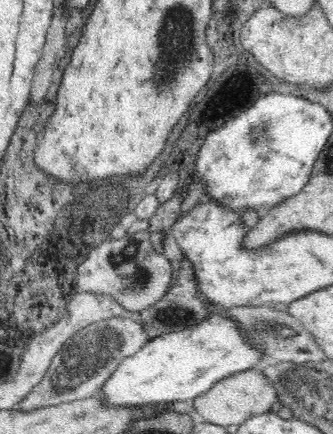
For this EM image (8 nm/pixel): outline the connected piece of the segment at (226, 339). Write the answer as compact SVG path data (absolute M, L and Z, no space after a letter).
M210 313L207 319L203 319L201 323L197 323L197 325L189 325L187 329L183 329L183 331L164 331L157 332L152 334L151 339L139 350L135 355L128 356L123 358L121 363L116 367L115 372L110 374L110 379L103 385L101 391L103 392L103 400L107 402L107 405L112 405L113 407L139 407L139 405L147 405L147 404L167 404L172 405L176 402L184 402L195 400L198 396L201 396L203 393L209 392L217 383L220 383L224 378L233 376L234 374L252 370L253 367L258 364L262 357L263 352L261 350L257 350L257 348L252 345L252 343L247 343L248 336L242 337L240 329L238 325L230 319L230 317L226 317L224 314L214 314Z

